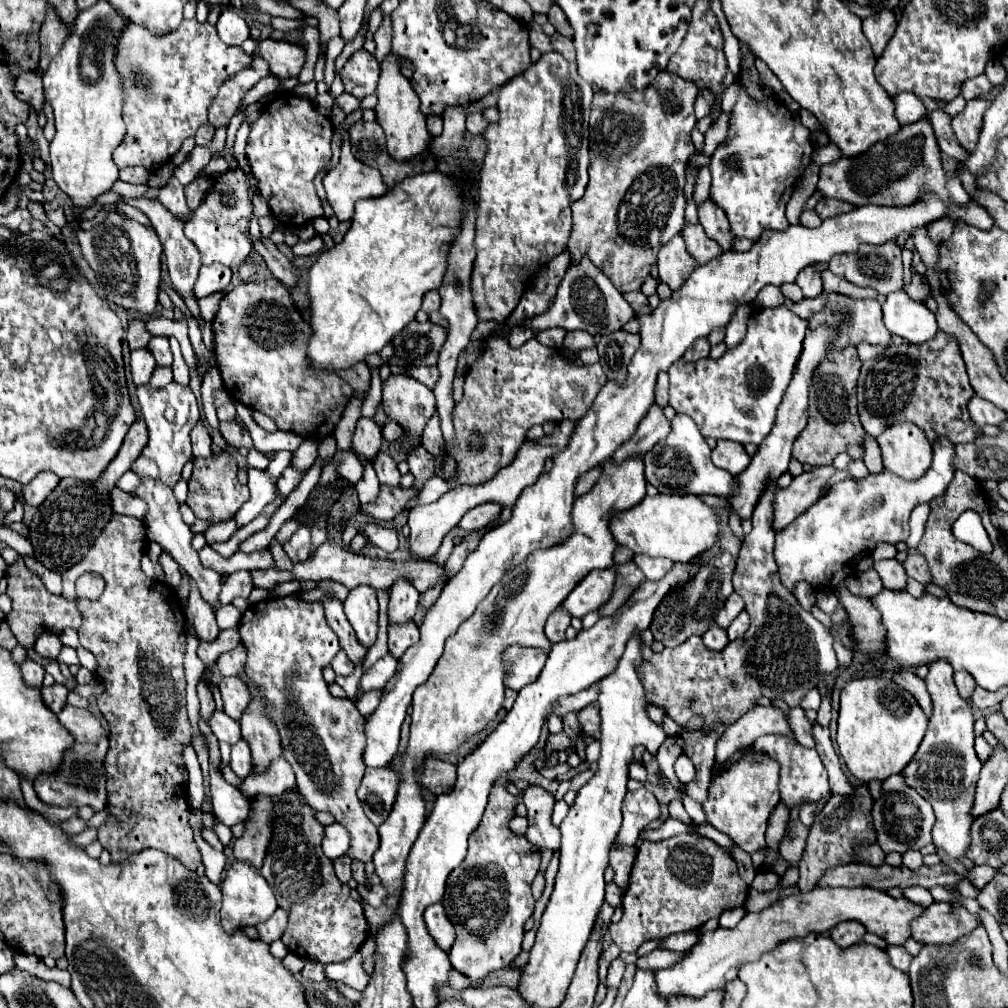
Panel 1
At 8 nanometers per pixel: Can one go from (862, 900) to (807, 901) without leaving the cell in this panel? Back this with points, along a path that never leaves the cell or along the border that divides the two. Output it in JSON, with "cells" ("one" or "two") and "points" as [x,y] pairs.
{"cells":"one","points":[[835,903]]}

